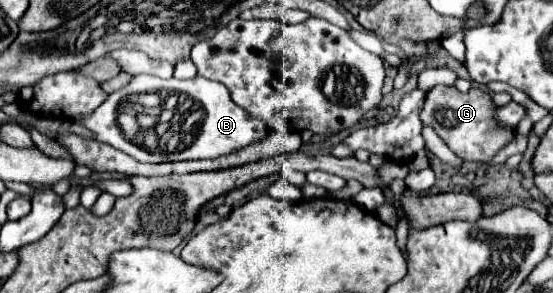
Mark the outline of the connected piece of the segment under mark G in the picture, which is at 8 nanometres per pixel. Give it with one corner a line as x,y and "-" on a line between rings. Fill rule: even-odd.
438,85
434,87
424,103
422,109
422,123
432,127
438,137
464,161
488,161
492,159
512,137
512,131
500,129
494,123
494,101
488,93
480,89
470,89
468,93
460,93
454,87

